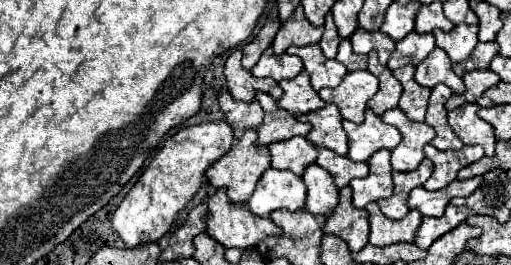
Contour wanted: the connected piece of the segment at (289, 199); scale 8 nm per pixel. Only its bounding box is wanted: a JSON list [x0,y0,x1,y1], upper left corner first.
[247,169,305,217]

